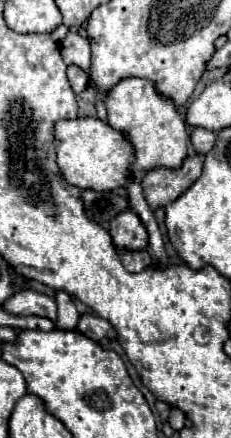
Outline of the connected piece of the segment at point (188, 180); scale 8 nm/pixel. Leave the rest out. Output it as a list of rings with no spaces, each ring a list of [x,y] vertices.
[[[188,156],[180,168],[154,168],[142,178],[142,190],[152,210],[166,206],[182,196],[202,174],[202,156]]]

